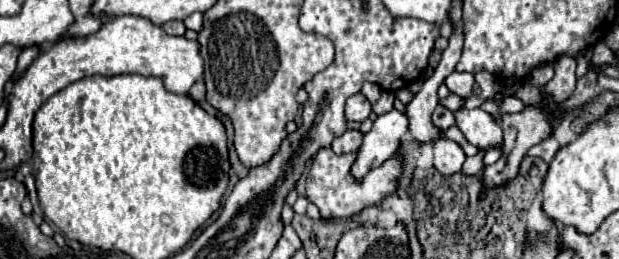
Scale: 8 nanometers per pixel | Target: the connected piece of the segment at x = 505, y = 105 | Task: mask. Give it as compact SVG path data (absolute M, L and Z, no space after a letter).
M502 93L496 94L494 99L500 100L500 111L503 114L517 113L524 109L525 105L521 100L518 100L515 96L507 96Z

